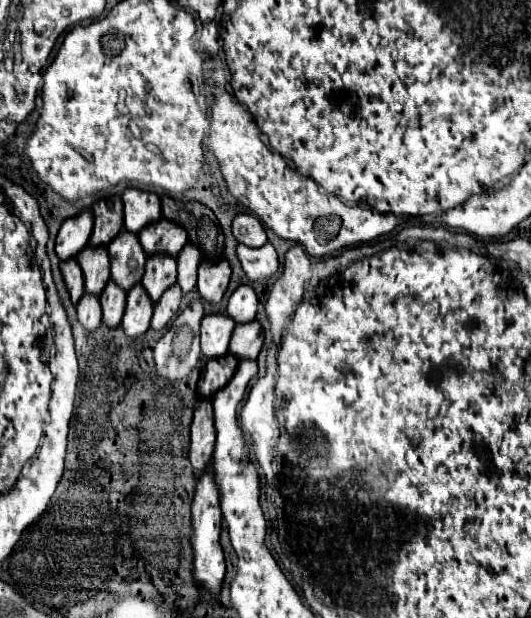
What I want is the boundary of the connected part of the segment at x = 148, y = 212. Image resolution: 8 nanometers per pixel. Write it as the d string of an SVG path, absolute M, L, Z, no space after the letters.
M127 189L123 193L125 205L125 231L139 235L141 229L161 219L161 199L155 193Z

